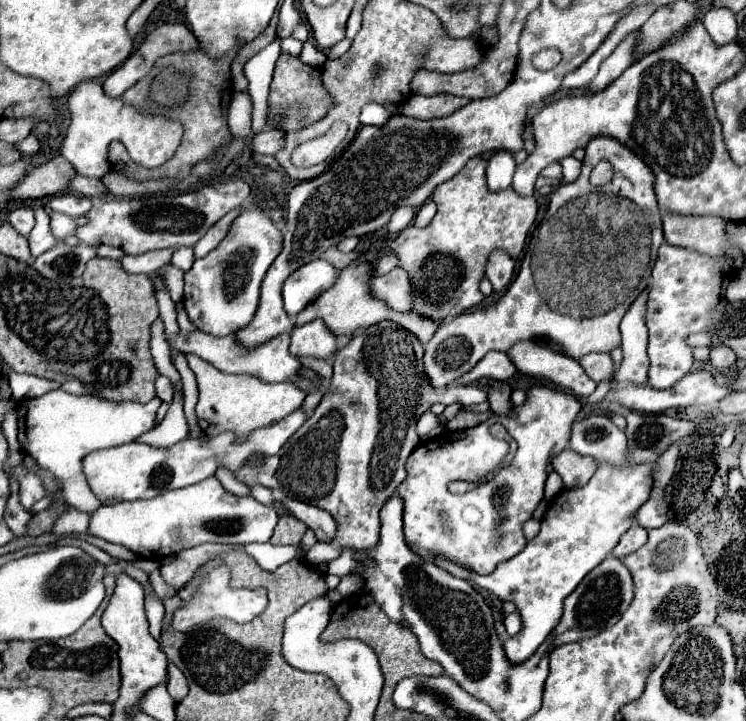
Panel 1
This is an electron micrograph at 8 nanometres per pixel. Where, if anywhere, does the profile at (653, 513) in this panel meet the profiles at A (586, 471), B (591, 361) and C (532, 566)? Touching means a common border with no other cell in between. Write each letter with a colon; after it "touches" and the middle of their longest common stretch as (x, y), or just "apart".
A: apart
B: apart
C: touches (638, 508)

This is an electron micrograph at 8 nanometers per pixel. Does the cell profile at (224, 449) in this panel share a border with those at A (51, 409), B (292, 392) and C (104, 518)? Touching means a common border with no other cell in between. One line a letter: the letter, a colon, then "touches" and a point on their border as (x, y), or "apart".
A: touches (88, 454)
B: touches (252, 430)
C: touches (158, 494)

